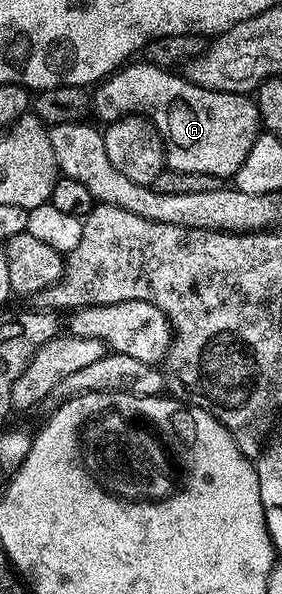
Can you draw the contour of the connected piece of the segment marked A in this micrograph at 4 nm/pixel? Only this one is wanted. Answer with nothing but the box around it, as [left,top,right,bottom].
[90,59,262,179]

